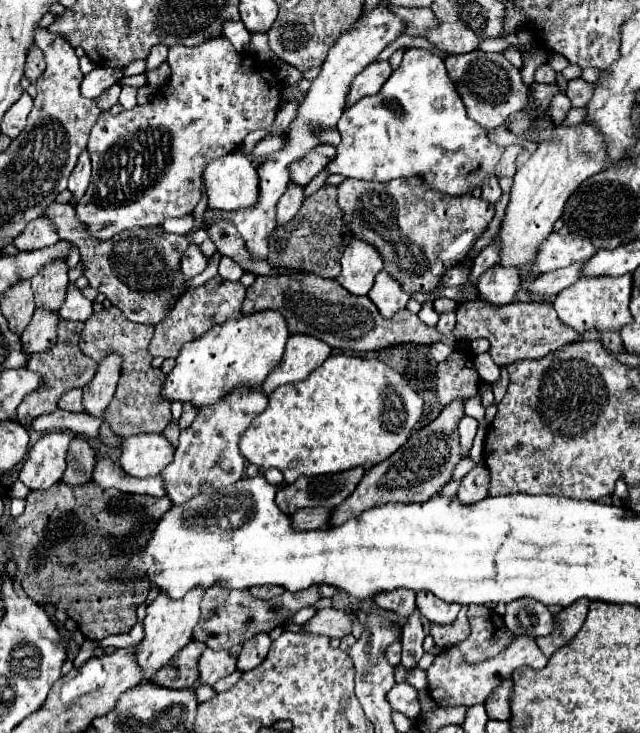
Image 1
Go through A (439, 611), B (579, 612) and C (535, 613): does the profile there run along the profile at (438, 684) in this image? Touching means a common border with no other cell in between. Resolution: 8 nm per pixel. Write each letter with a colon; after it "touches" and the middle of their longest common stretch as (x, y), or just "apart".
A: apart
B: touches (541, 649)
C: touches (526, 635)

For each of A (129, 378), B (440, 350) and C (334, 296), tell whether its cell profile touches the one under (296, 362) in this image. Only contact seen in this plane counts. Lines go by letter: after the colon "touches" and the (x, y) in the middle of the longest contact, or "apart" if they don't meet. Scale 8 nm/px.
A: apart
B: apart
C: touches (314, 337)

